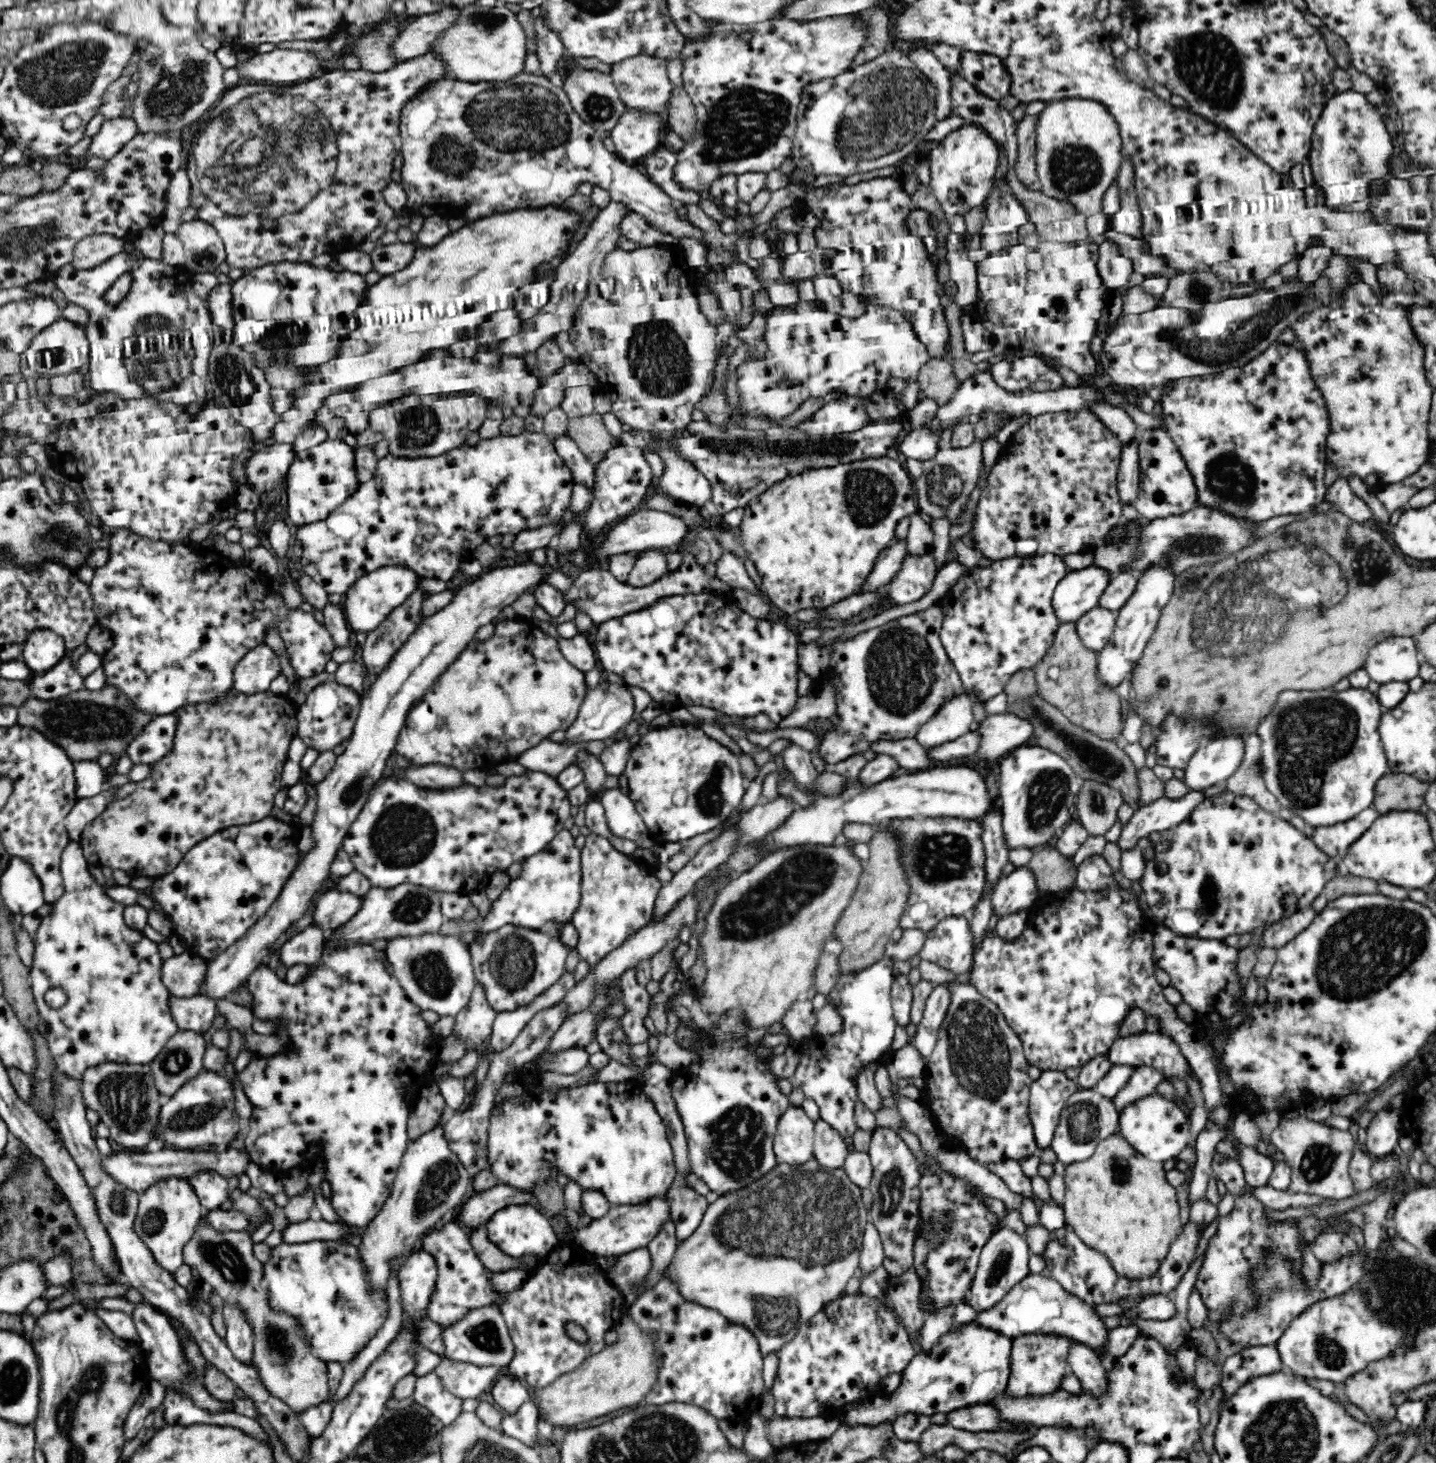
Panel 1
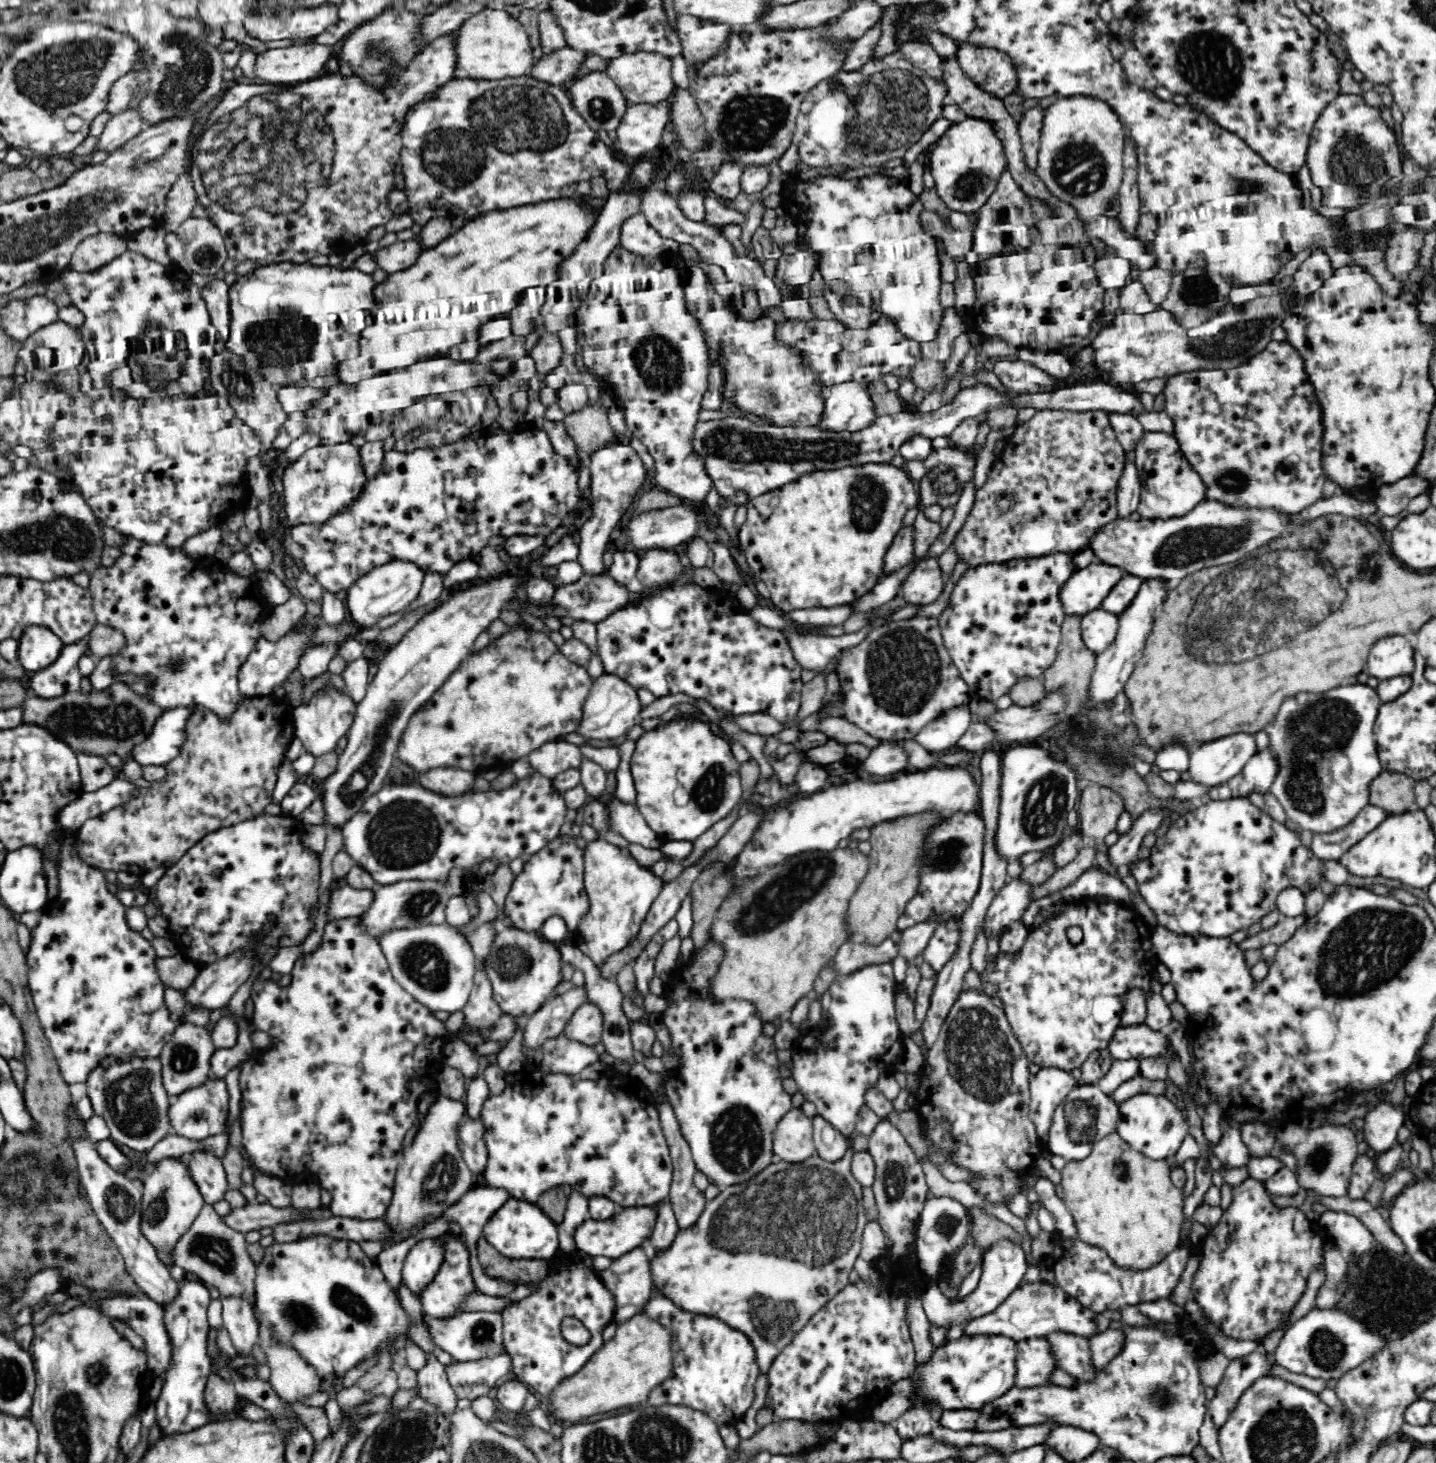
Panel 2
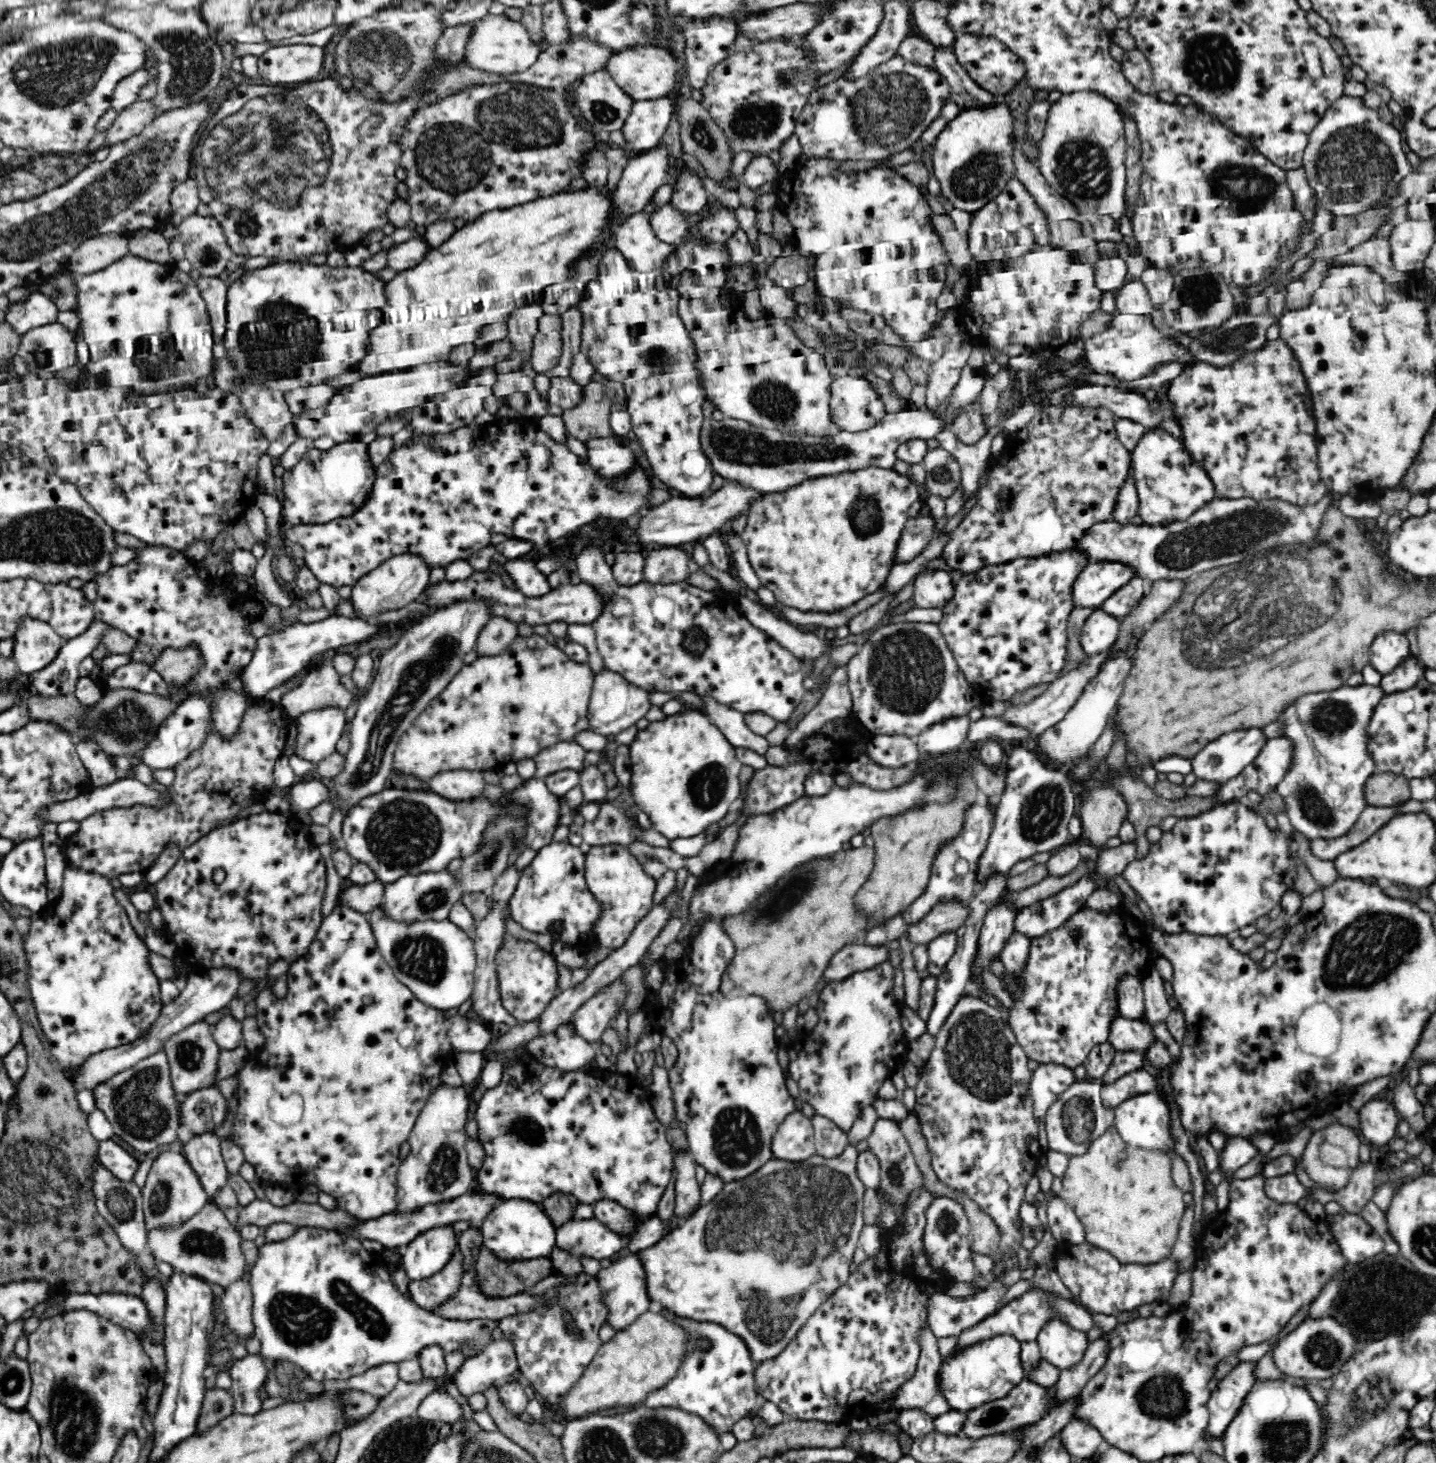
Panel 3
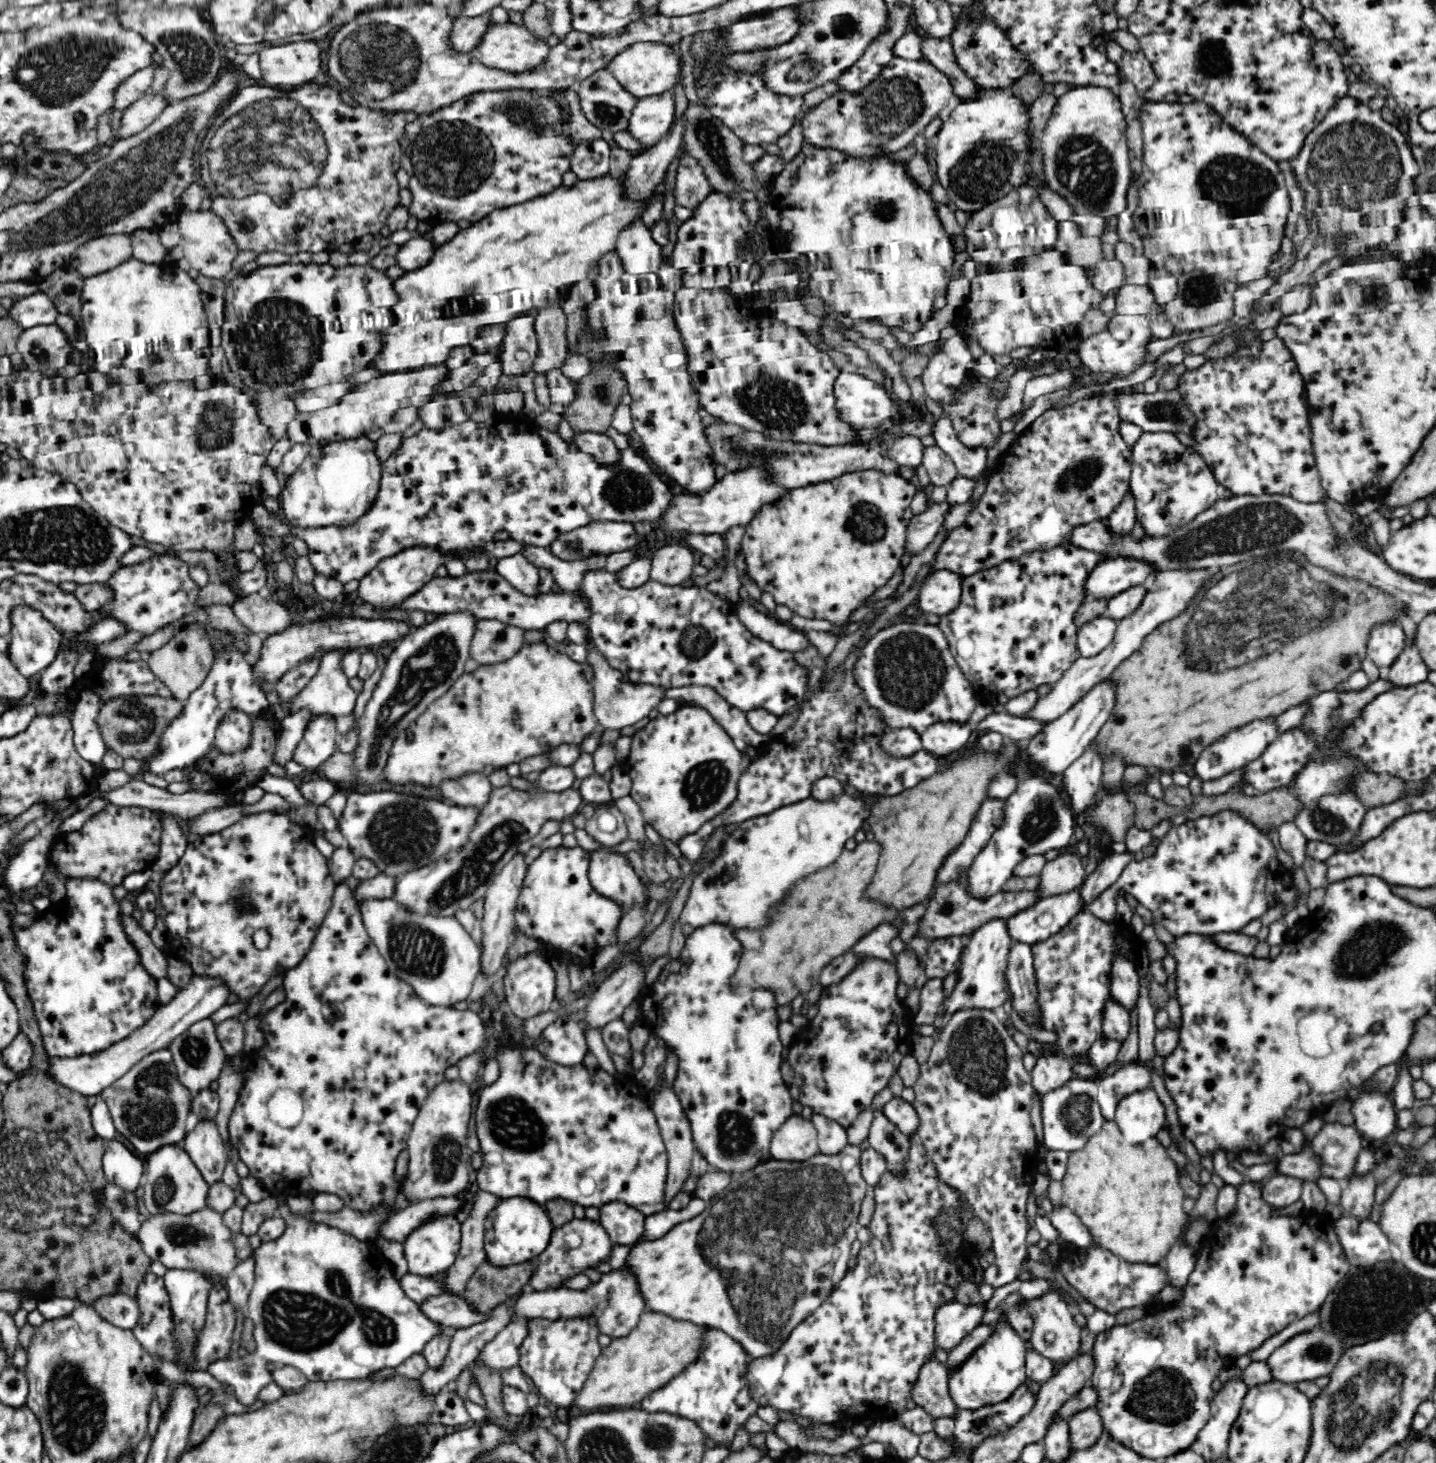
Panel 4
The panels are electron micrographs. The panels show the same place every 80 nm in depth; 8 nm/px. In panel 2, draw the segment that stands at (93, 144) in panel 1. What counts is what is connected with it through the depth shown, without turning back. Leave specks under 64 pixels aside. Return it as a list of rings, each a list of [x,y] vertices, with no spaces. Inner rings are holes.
[[[140,108],[126,109],[112,115],[106,129],[98,137],[95,150],[108,151],[122,146],[127,140],[138,136],[147,124],[142,119]]]

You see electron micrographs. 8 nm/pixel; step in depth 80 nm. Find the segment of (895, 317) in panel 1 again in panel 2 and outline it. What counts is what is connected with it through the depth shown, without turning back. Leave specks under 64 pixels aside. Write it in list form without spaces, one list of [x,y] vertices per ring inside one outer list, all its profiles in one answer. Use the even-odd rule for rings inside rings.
[[[881,313],[880,319],[875,322],[870,328],[850,329],[843,322],[837,320],[822,321],[814,318],[810,322],[804,322],[786,319],[784,324],[778,323],[777,337],[785,344],[797,346],[797,350],[801,350],[803,354],[809,356],[809,360],[813,364],[812,370],[820,373],[821,382],[823,382],[825,389],[830,388],[832,384],[838,384],[838,382],[862,382],[868,387],[874,380],[879,380],[886,374],[910,377],[909,370],[912,369],[912,366],[919,361],[924,361],[922,353],[920,353],[920,344],[908,341],[904,335],[900,335],[894,324],[890,323]]]

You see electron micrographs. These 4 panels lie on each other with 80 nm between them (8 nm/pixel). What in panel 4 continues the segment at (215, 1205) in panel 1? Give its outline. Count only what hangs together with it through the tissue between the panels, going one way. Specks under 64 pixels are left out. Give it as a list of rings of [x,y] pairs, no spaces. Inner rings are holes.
[[[200,1119],[194,1130],[183,1138],[181,1145],[209,1185],[222,1178],[227,1156],[225,1142],[215,1119]]]

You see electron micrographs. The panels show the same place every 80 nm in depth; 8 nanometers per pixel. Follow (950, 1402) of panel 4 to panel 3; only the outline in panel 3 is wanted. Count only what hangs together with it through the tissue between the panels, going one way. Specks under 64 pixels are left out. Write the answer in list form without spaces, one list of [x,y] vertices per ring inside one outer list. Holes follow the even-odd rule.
[[[924,1328],[922,1334],[920,1334],[922,1353],[920,1361],[918,1361],[918,1368],[914,1378],[906,1382],[904,1386],[897,1392],[897,1397],[890,1402],[884,1402],[878,1411],[871,1412],[868,1416],[869,1425],[872,1428],[884,1424],[884,1422],[890,1422],[890,1420],[896,1420],[899,1418],[900,1412],[911,1409],[919,1408],[924,1413],[932,1416],[934,1419],[943,1416],[953,1410],[942,1391],[942,1363],[944,1358],[939,1353],[938,1340],[932,1332],[932,1328]]]

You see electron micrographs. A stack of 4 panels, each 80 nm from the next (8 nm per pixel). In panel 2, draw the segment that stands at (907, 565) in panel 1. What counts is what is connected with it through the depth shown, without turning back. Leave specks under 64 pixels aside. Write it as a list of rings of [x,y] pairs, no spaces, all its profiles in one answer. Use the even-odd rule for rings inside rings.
[[[938,558],[920,562],[900,590],[900,596],[906,603],[916,607],[926,607],[936,602],[942,594],[944,594],[944,574],[938,566]]]

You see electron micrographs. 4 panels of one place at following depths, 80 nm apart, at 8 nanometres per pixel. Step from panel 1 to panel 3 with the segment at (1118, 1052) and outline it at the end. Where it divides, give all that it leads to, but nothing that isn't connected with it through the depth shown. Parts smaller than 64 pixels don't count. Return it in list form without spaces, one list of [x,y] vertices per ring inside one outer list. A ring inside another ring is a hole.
[[[1118,1012],[1111,1018],[1107,1041],[1114,1045],[1116,1052],[1125,1051],[1126,1049],[1138,1049],[1145,1053],[1149,1048],[1149,1044],[1156,1039],[1152,1028],[1153,1026],[1146,1020],[1126,1018]]]

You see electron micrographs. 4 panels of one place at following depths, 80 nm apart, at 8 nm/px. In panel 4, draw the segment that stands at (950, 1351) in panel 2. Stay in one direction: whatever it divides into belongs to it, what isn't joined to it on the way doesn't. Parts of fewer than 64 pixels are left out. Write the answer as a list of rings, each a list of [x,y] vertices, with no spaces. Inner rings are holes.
[[[1002,1310],[1000,1318],[994,1323],[993,1331],[979,1350],[974,1352],[970,1361],[962,1364],[958,1372],[948,1372],[950,1395],[959,1409],[970,1411],[981,1410],[1008,1400],[1027,1380],[1025,1358],[1026,1341],[1009,1322],[1010,1310]]]

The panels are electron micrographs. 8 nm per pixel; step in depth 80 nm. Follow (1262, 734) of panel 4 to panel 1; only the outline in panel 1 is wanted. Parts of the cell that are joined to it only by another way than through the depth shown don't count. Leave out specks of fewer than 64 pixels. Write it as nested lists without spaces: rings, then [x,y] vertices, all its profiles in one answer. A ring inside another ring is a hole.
[[[1243,735],[1218,737],[1198,747],[1184,768],[1183,780],[1192,790],[1202,791],[1209,786],[1225,784],[1242,766],[1246,756]]]

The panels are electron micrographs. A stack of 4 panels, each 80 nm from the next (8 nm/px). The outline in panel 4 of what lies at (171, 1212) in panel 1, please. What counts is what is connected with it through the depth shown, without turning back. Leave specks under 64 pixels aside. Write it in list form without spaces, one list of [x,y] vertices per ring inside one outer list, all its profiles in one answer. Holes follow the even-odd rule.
[[[166,1143],[158,1147],[147,1159],[143,1180],[143,1200],[150,1213],[170,1211],[187,1215],[202,1210],[205,1207],[208,1187],[208,1181],[181,1143]]]

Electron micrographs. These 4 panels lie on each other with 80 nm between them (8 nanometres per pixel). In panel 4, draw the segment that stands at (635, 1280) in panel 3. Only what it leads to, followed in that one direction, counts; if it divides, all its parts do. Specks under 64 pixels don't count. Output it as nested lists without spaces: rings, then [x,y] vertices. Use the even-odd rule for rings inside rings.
[[[625,1266],[620,1270],[602,1273],[601,1276],[598,1282],[590,1284],[590,1288],[586,1287],[583,1290],[560,1288],[546,1293],[527,1293],[519,1299],[514,1319],[518,1316],[554,1322],[596,1319],[596,1328],[602,1336],[608,1336],[612,1340],[624,1339],[624,1336],[628,1336],[636,1328],[644,1313],[644,1301],[638,1293],[638,1284],[634,1281],[633,1274],[627,1272]],[[444,1294],[430,1296],[426,1301],[422,1301],[422,1304],[418,1304],[418,1309],[428,1319],[446,1327],[448,1331],[468,1328],[490,1318],[490,1313],[486,1315],[472,1313],[464,1301],[464,1296],[448,1297]]]

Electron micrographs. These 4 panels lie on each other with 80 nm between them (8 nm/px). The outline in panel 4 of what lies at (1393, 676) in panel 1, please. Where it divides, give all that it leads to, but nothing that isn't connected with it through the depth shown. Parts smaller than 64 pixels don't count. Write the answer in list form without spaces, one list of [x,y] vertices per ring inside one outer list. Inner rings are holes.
[[[1386,619],[1372,624],[1366,639],[1366,656],[1385,670],[1394,662],[1406,644],[1406,634],[1396,619]]]

